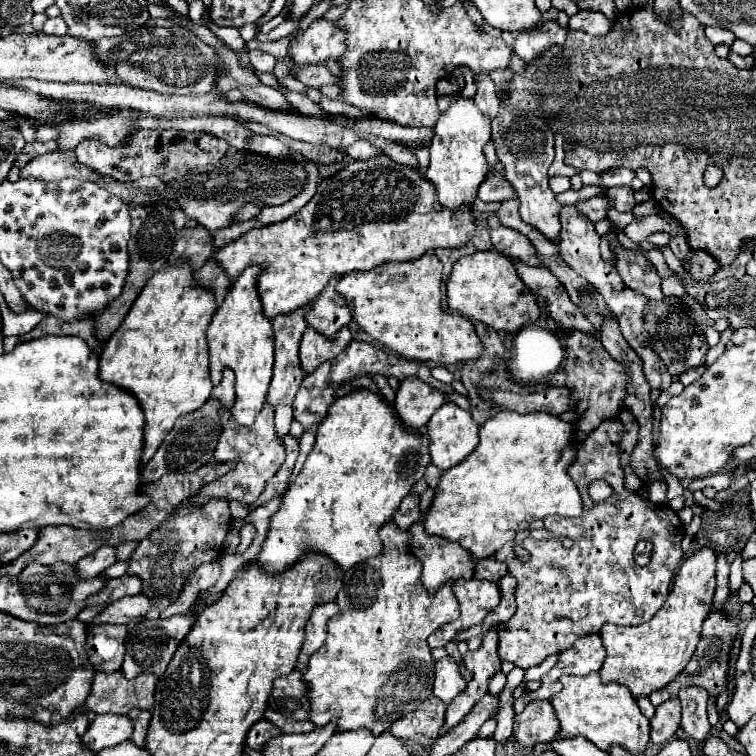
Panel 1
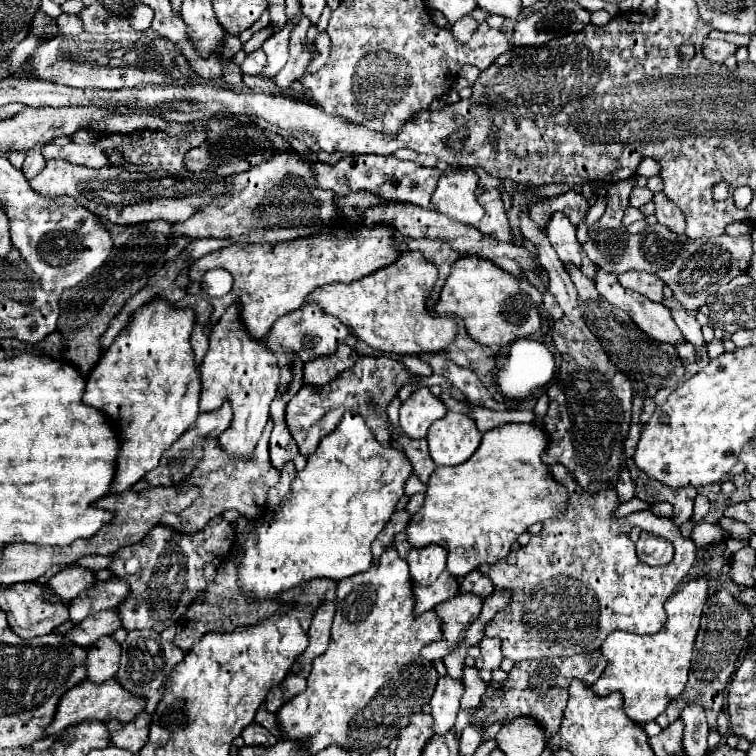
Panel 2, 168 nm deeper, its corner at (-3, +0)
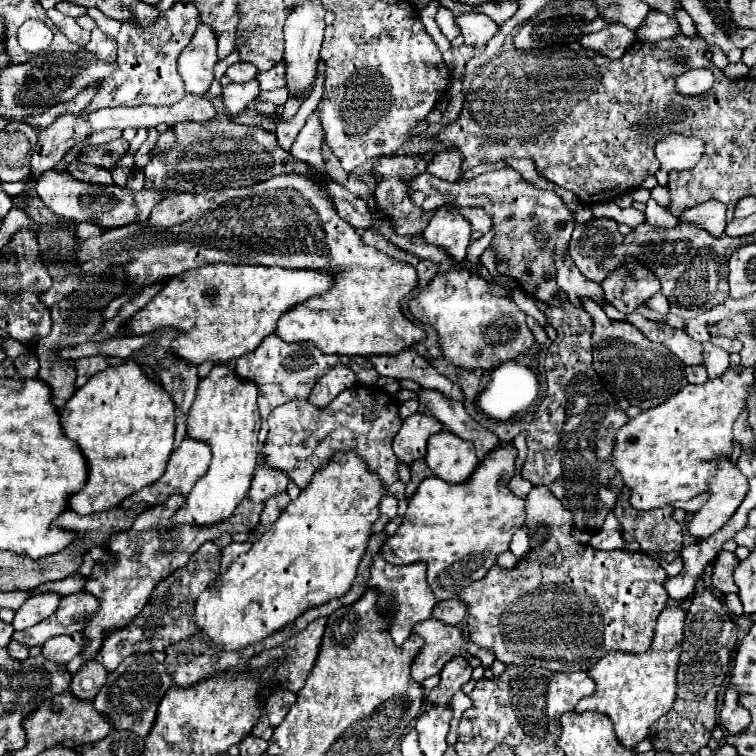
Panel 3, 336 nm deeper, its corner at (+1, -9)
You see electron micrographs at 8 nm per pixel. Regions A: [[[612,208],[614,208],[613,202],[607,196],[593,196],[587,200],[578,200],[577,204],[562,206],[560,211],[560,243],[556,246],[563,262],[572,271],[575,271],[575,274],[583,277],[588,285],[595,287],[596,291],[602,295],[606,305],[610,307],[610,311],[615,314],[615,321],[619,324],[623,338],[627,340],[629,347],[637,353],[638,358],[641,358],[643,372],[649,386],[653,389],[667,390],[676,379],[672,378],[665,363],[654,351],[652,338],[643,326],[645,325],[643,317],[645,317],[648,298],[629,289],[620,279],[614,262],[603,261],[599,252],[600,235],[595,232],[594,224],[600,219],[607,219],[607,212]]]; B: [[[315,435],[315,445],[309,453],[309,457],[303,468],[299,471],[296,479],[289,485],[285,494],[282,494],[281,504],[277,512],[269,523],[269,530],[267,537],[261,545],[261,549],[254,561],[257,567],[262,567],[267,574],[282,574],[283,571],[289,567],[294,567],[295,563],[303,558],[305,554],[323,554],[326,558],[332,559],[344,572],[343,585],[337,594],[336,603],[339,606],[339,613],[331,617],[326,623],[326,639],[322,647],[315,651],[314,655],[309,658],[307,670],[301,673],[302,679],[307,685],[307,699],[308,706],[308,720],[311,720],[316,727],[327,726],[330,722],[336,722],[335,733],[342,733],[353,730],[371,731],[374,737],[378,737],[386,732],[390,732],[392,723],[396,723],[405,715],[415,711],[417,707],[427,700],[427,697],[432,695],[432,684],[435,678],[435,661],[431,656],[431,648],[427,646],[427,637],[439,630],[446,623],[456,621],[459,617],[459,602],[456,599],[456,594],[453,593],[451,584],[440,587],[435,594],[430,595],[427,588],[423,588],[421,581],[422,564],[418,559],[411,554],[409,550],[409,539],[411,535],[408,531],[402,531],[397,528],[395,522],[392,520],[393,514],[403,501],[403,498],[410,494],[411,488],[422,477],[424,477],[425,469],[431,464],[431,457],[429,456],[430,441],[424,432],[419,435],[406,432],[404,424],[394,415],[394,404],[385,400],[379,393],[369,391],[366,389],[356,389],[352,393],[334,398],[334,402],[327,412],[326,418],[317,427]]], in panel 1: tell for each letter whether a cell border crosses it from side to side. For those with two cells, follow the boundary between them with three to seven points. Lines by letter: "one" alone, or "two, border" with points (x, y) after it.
A: two, border (575, 204), (575, 209), (594, 223)
B: two, border (391, 520), (377, 532), (379, 541), (382, 544), (379, 553), (354, 564), (344, 572)

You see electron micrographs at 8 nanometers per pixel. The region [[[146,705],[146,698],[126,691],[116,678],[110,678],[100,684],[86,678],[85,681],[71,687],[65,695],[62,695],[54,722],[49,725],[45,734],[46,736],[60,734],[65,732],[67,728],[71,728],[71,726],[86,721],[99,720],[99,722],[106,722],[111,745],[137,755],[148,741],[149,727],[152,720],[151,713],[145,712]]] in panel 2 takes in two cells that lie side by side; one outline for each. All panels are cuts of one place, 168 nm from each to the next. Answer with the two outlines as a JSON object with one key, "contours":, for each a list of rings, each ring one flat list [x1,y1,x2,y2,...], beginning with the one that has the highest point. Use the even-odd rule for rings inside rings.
{"contours":[[[87,678,82,683,71,687,62,695,62,699,58,704,58,709,54,717,54,722,46,729,46,736,56,735,65,732,67,728,82,724,86,721,99,720,99,722,117,719,119,722,129,723,135,719,139,713,146,710,147,700,140,695,133,695,130,691,126,691,116,678,110,678,103,683,94,683]],[[142,711,129,723,119,722,117,719,105,721,111,745,137,755,148,741,151,720,151,713]]]}

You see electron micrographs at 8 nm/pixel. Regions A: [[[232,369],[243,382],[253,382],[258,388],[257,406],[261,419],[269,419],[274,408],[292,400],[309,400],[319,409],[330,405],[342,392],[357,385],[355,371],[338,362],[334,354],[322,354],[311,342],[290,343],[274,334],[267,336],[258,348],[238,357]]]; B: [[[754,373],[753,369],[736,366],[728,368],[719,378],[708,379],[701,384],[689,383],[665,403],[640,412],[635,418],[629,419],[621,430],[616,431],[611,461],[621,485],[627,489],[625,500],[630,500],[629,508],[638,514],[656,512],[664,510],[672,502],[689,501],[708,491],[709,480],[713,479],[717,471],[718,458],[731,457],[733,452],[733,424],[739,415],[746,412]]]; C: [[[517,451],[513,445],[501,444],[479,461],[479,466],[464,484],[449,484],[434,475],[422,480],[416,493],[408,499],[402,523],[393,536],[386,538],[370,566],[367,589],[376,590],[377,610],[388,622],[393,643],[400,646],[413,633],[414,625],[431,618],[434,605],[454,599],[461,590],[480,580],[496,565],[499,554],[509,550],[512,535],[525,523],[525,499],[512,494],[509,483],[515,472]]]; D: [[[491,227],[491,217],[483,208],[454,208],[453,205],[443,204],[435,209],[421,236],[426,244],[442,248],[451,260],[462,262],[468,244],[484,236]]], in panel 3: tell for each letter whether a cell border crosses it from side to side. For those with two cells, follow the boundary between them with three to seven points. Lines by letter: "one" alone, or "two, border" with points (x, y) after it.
A: two, border (338, 362), (315, 383), (310, 389), (307, 399)
B: one
C: two, border (379, 552), (386, 561), (396, 565), (422, 562), (426, 567), (425, 580), (437, 601)
D: two, border (454, 208), (453, 210), (470, 224), (470, 237), (472, 239)

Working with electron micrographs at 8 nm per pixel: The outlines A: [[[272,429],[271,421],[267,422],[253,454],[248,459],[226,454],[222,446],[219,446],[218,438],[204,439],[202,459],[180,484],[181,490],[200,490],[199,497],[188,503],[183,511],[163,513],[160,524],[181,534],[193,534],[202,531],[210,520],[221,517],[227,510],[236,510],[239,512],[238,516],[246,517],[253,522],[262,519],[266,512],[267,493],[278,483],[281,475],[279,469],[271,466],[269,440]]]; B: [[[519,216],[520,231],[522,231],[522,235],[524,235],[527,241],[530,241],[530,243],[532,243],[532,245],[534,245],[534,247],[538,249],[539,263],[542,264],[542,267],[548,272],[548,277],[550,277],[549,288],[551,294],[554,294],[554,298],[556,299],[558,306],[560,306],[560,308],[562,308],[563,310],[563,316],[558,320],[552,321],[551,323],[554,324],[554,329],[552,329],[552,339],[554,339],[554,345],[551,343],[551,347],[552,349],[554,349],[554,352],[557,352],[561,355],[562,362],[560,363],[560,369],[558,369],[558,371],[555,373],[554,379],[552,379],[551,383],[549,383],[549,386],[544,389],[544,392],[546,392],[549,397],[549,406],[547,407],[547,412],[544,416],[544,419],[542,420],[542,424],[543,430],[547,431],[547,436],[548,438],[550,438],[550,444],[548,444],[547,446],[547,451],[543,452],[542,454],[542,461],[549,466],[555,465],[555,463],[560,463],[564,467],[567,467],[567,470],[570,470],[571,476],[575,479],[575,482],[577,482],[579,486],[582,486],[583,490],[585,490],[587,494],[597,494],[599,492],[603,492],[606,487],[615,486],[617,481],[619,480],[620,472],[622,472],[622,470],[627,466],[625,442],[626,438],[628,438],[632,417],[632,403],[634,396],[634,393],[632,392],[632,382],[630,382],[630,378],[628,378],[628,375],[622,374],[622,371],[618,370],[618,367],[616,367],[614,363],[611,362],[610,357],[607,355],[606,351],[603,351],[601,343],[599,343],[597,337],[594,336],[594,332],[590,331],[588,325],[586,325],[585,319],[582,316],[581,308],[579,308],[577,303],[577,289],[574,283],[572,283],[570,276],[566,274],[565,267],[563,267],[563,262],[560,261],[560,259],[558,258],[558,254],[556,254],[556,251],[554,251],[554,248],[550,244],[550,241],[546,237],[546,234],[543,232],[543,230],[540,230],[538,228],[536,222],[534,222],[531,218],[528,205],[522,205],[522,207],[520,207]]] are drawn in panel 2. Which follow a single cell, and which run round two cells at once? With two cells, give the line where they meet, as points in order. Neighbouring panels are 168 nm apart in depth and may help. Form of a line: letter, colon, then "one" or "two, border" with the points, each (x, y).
A: one
B: one

